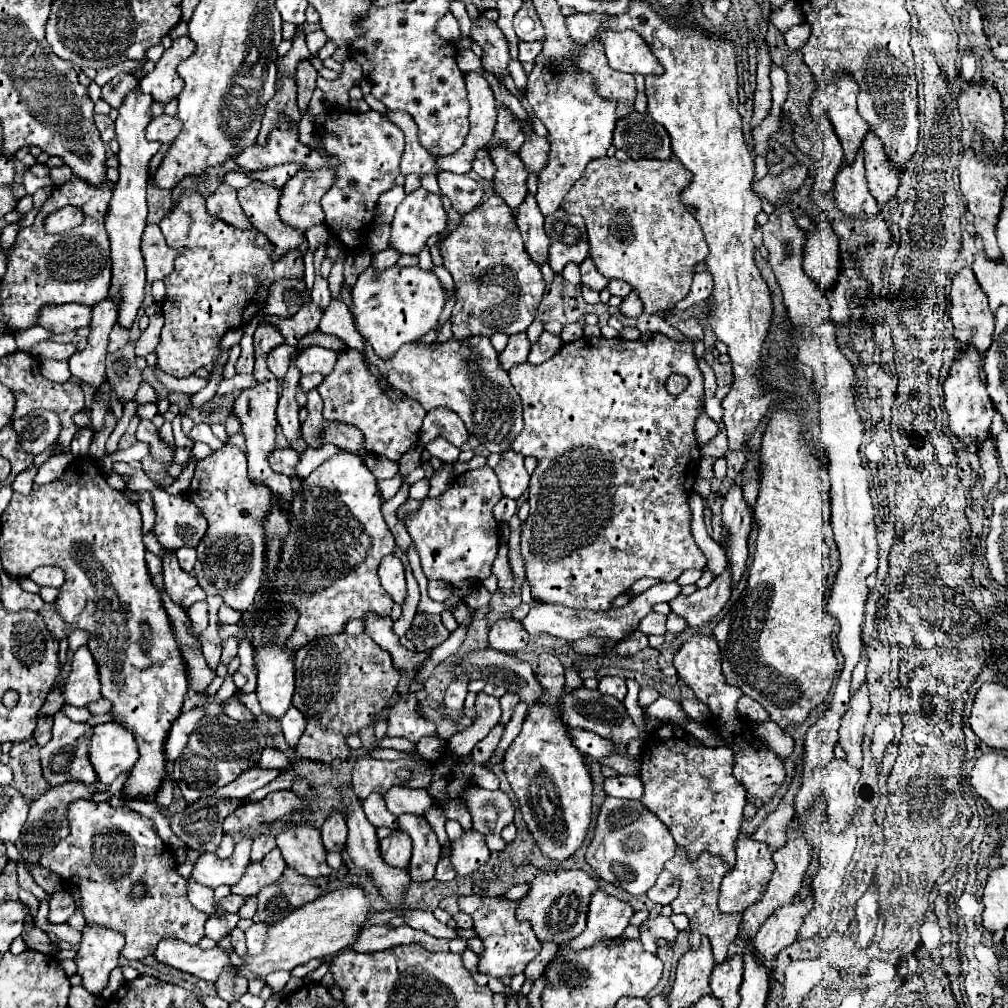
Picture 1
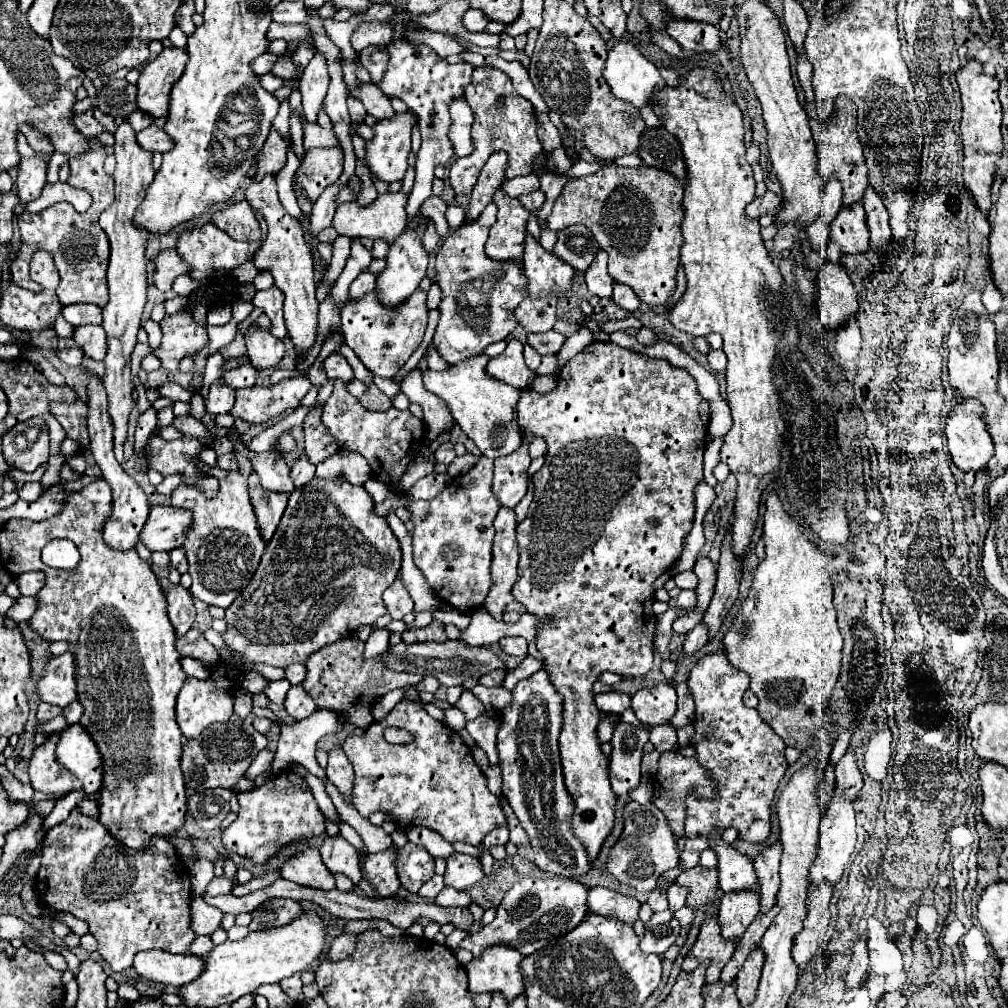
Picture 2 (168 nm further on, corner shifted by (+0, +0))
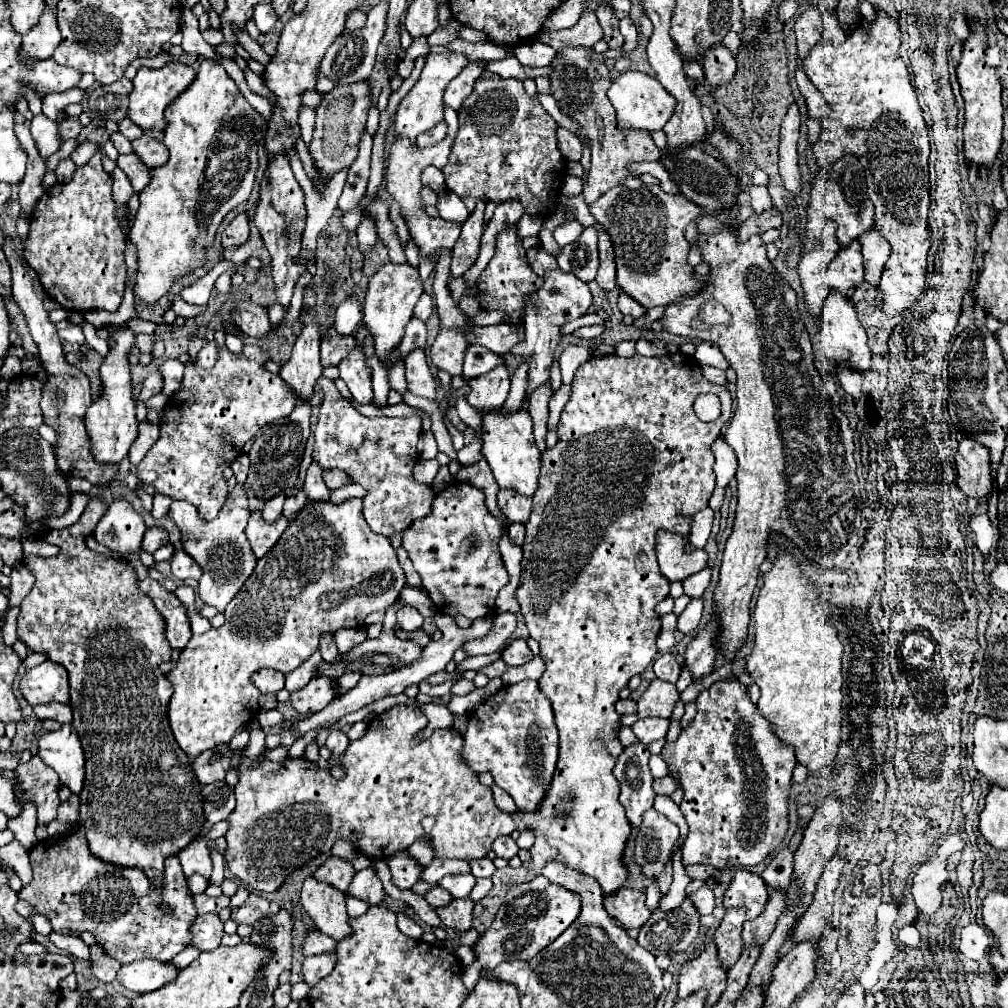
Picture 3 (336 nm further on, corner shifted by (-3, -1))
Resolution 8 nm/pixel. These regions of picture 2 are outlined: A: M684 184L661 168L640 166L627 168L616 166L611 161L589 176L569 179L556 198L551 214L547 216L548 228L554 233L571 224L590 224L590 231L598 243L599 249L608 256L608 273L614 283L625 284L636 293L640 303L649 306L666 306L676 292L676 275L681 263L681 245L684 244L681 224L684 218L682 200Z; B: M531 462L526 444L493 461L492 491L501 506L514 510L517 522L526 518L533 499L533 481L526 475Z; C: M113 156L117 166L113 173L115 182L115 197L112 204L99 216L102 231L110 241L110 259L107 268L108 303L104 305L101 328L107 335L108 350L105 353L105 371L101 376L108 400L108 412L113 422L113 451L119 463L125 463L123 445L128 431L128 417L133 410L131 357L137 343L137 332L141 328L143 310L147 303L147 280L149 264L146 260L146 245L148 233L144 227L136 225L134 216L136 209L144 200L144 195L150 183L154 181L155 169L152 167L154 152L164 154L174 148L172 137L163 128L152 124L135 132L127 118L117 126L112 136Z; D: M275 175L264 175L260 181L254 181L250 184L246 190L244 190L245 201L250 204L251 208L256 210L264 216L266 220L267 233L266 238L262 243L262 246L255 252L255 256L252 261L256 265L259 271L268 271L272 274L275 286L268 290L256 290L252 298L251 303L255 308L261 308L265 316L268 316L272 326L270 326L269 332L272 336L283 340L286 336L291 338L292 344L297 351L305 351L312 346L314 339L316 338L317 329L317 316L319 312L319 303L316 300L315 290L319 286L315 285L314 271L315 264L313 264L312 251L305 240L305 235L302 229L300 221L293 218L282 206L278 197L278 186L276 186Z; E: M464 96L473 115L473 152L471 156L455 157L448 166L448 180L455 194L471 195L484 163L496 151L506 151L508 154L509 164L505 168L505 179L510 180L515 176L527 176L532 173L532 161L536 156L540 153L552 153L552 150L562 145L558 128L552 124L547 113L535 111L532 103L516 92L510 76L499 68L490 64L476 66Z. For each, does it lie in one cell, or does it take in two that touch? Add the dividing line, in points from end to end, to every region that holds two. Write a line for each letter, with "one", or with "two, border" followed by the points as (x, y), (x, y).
A: one
B: two, border (530, 480), (527, 483), (527, 489), (523, 496), (513, 508)
C: two, border (136, 132), (136, 141), (152, 153)
D: two, border (274, 287), (284, 295), (282, 316), (288, 335)
E: two, border (535, 111), (536, 134), (543, 152)

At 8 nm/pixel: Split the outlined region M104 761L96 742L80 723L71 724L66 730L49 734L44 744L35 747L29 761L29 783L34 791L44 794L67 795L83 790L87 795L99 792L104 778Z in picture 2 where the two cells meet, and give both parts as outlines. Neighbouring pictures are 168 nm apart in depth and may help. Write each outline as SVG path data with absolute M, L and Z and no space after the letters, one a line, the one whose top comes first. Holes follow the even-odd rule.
M80 723L71 724L59 733L55 752L57 763L81 780L82 790L87 795L99 792L104 778L104 761L92 736Z
M58 731L49 734L44 744L35 747L29 761L29 783L34 791L46 795L67 795L68 792L82 790L81 780L57 763L55 752L58 737Z

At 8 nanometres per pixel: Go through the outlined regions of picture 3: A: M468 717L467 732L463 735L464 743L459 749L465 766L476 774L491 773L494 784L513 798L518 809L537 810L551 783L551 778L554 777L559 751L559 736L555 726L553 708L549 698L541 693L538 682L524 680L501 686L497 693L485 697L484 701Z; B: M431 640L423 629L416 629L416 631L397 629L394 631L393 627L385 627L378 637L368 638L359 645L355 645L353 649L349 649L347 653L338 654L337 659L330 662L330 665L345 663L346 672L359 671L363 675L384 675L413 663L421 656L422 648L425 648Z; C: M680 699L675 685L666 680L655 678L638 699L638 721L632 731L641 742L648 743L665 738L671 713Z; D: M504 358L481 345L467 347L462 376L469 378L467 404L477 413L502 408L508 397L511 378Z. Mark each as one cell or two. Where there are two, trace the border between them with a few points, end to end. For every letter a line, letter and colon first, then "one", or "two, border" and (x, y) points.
A: one
B: two, border (395, 631), (394, 633), (399, 638), (412, 640), (421, 648)
C: two, border (638, 718), (656, 716), (668, 720)
D: two, border (503, 364), (498, 364), (479, 376), (469, 379)

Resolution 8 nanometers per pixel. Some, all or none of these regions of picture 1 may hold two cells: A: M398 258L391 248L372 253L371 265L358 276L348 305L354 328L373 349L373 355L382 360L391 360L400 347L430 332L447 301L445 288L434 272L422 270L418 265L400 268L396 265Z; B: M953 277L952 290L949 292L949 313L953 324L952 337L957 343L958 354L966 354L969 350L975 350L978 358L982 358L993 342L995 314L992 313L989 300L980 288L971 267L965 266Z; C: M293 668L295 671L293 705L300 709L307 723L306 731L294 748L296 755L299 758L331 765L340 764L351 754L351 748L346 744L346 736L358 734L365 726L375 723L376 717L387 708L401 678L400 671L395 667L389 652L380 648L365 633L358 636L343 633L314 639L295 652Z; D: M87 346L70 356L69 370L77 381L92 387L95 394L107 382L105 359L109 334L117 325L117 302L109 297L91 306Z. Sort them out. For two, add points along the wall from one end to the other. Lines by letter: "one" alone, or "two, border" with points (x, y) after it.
A: two, border (371, 264), (372, 270), (377, 273), (391, 265), (395, 265)
B: one
C: one
D: one

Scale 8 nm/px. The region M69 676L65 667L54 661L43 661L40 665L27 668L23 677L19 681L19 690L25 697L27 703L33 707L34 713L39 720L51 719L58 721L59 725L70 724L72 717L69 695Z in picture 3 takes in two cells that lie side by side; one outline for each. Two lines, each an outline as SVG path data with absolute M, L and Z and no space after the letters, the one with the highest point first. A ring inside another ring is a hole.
M50 659L31 669L27 668L19 681L19 690L31 707L52 702L68 704L69 688L67 670Z
M52 702L35 705L33 710L39 720L51 719L58 721L59 725L70 724L73 719L71 706L65 703Z

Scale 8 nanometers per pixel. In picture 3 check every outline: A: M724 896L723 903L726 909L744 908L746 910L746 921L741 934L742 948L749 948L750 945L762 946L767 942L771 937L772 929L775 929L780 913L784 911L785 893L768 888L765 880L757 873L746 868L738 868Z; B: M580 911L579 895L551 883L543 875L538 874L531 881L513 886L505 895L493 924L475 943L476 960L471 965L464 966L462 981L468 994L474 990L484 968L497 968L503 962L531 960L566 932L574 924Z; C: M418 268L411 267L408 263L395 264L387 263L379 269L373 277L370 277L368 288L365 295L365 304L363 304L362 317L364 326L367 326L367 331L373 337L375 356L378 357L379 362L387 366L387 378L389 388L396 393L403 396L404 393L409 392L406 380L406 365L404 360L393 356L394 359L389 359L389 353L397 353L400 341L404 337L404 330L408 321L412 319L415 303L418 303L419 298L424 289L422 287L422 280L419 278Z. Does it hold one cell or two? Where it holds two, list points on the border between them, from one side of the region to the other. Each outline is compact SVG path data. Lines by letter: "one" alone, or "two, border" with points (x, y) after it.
A: two, border (768, 888), (767, 902), (763, 910), (754, 918), (746, 920)
B: one
C: one

